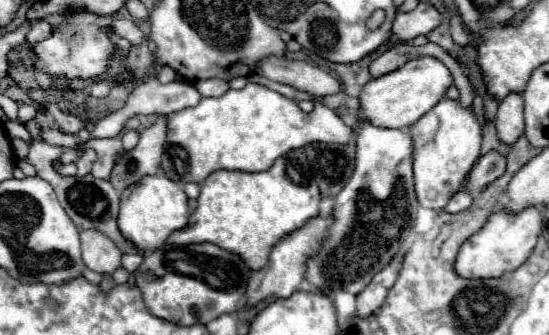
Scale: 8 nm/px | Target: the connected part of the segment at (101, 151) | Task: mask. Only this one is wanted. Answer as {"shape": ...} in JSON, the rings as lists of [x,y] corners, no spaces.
{"shape":[[[105,138],[105,140],[89,140],[89,142],[82,142],[75,148],[93,149],[97,152],[97,160],[93,164],[91,174],[95,178],[109,178],[111,168],[115,166],[115,160],[119,154],[123,154],[123,144],[121,138]]]}

